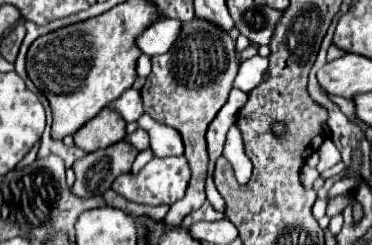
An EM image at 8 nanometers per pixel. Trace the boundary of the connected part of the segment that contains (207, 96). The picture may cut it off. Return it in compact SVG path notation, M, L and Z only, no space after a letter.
M194 17L192 21L182 25L178 39L174 41L168 53L152 57L152 71L140 91L144 99L144 111L154 121L170 125L180 133L184 141L184 157L188 159L192 171L186 195L176 201L164 217L166 227L180 227L182 219L188 213L200 209L200 205L206 201L204 177L208 167L208 153L204 135L210 121L226 103L228 93L232 89L232 81L238 73L240 63L234 45L234 39L216 23Z

